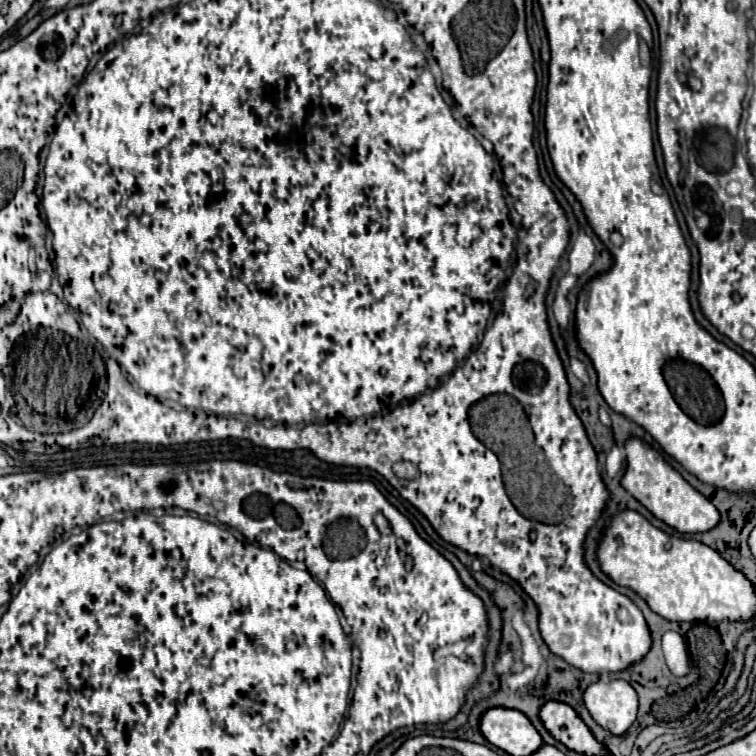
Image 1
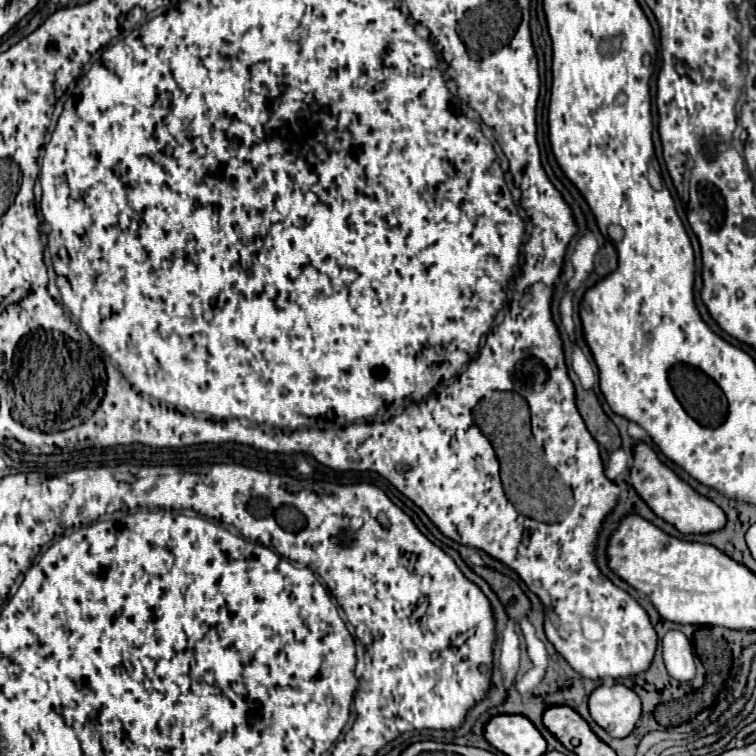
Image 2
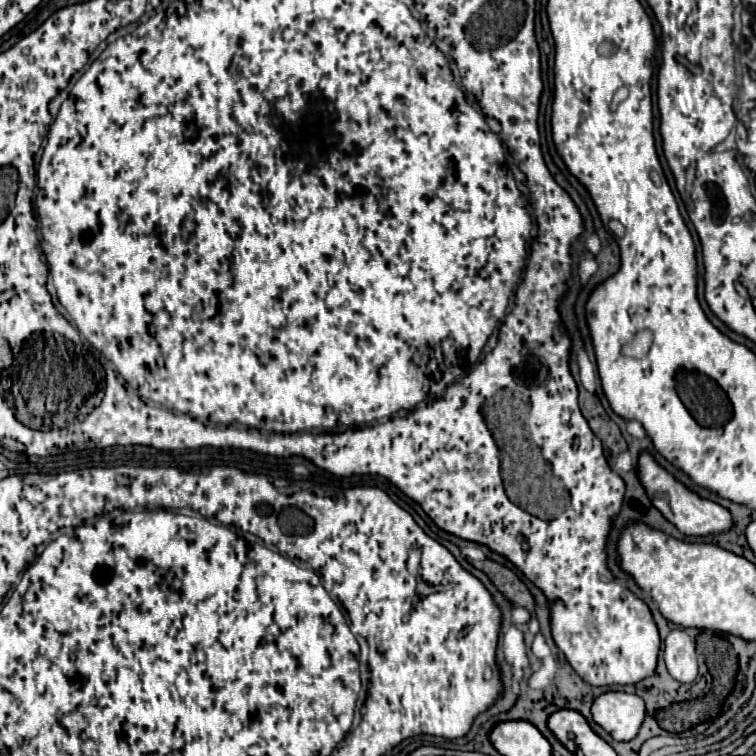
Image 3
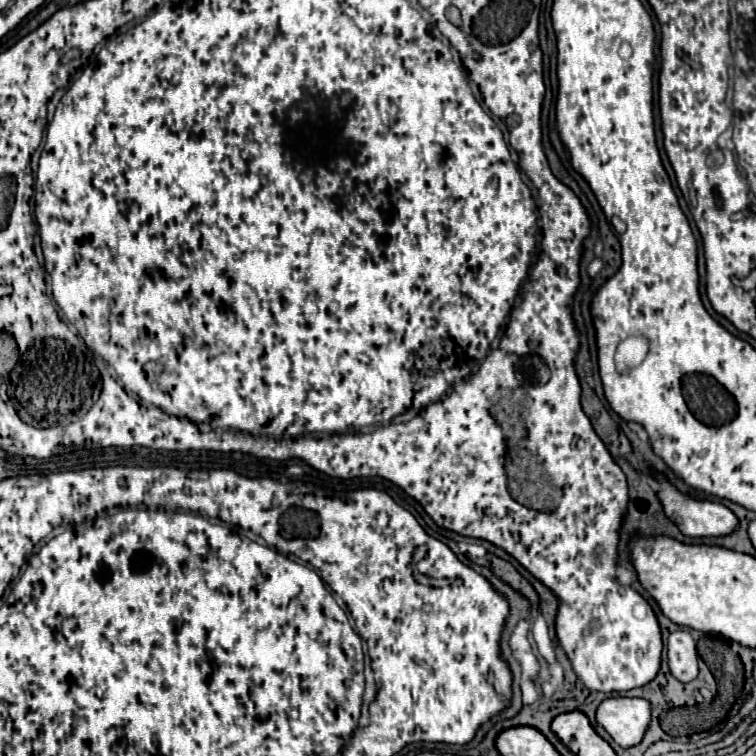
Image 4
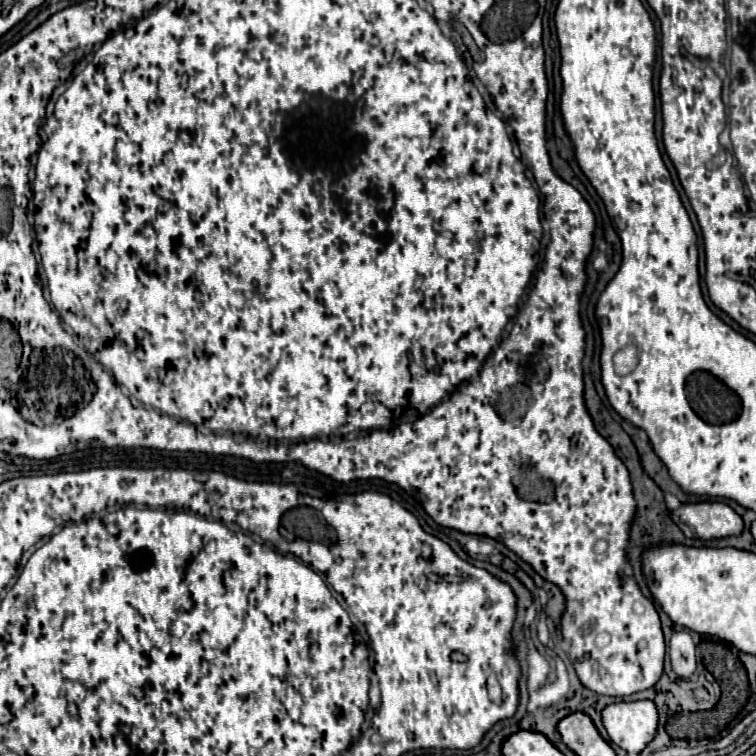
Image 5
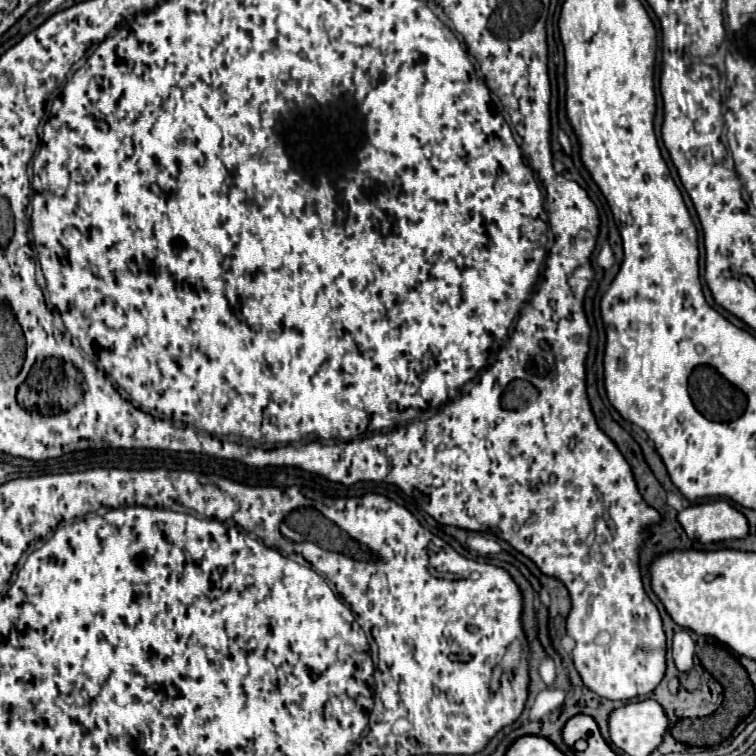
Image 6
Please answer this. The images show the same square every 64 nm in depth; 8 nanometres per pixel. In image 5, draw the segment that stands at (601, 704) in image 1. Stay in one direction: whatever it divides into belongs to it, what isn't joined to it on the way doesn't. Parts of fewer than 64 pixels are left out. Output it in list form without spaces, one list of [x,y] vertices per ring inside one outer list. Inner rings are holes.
[[[652,700],[618,702],[602,712],[610,740],[630,754],[640,754],[654,740],[658,720],[658,708]]]

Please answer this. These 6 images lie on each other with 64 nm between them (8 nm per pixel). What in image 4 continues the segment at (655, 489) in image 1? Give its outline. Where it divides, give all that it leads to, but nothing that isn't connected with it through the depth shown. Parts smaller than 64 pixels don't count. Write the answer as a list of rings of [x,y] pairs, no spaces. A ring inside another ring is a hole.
[[[656,476],[658,482],[660,482],[660,490],[658,490],[658,496],[660,496],[660,502],[664,506],[664,512],[666,516],[680,528],[680,532],[688,538],[712,538],[712,536],[726,536],[730,532],[734,532],[738,528],[738,520],[736,520],[736,514],[726,508],[724,504],[720,502],[696,502],[692,500],[690,496],[684,496],[680,494],[664,476]]]

